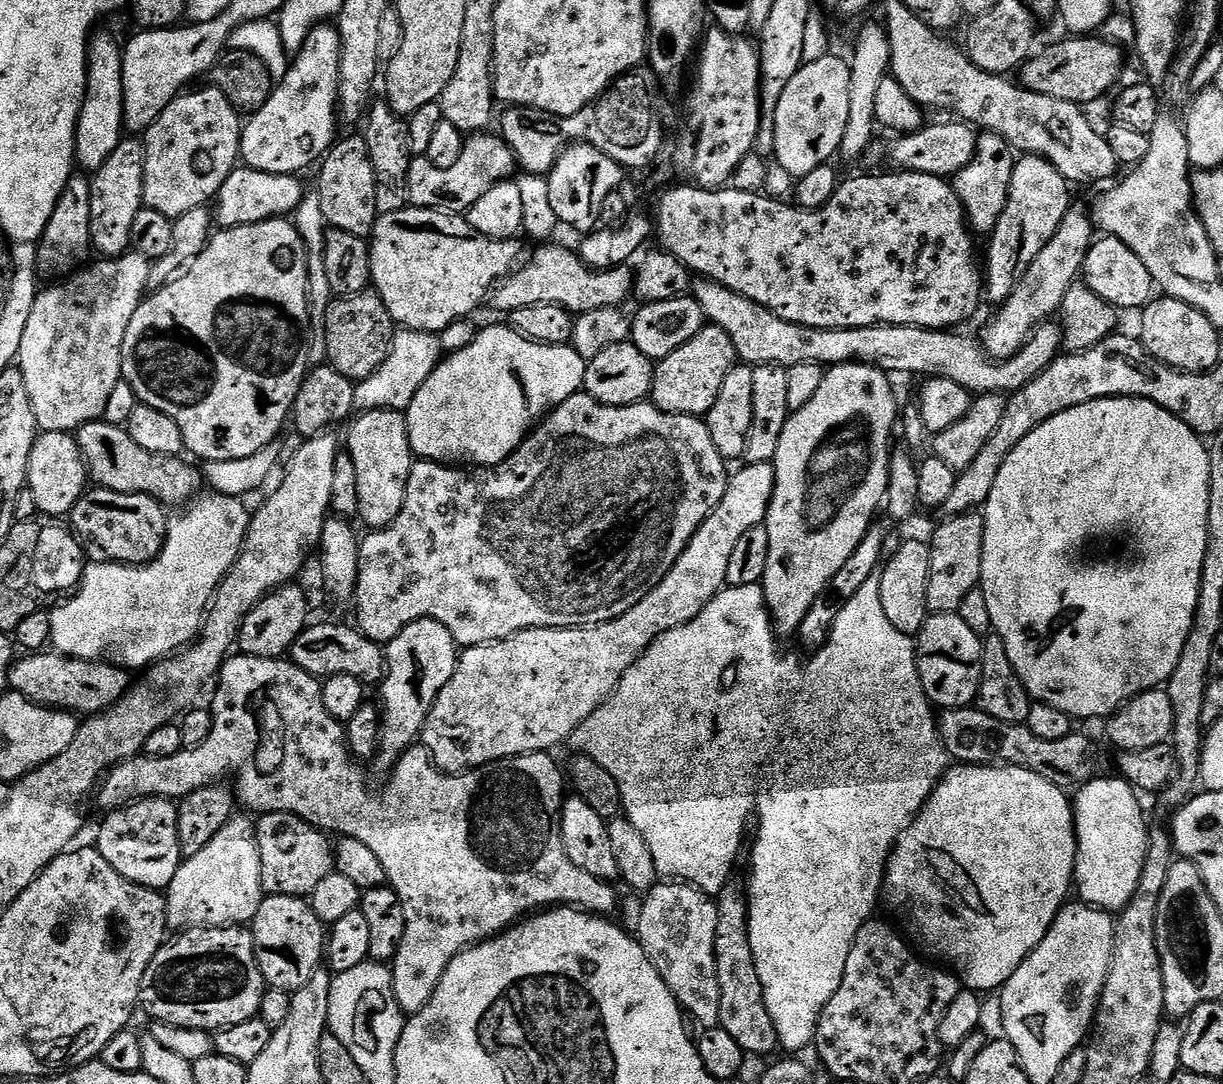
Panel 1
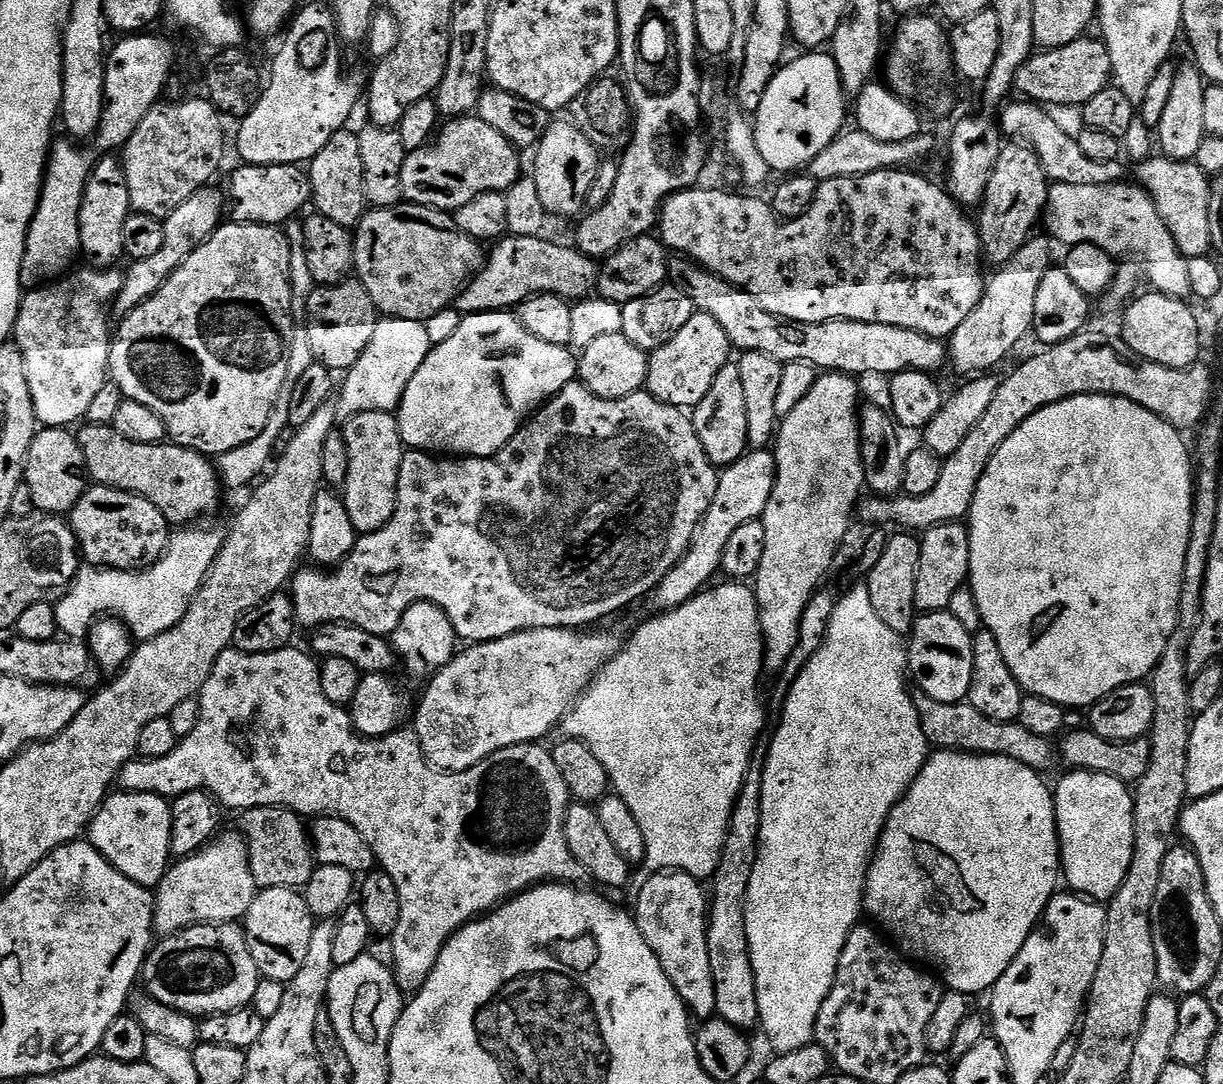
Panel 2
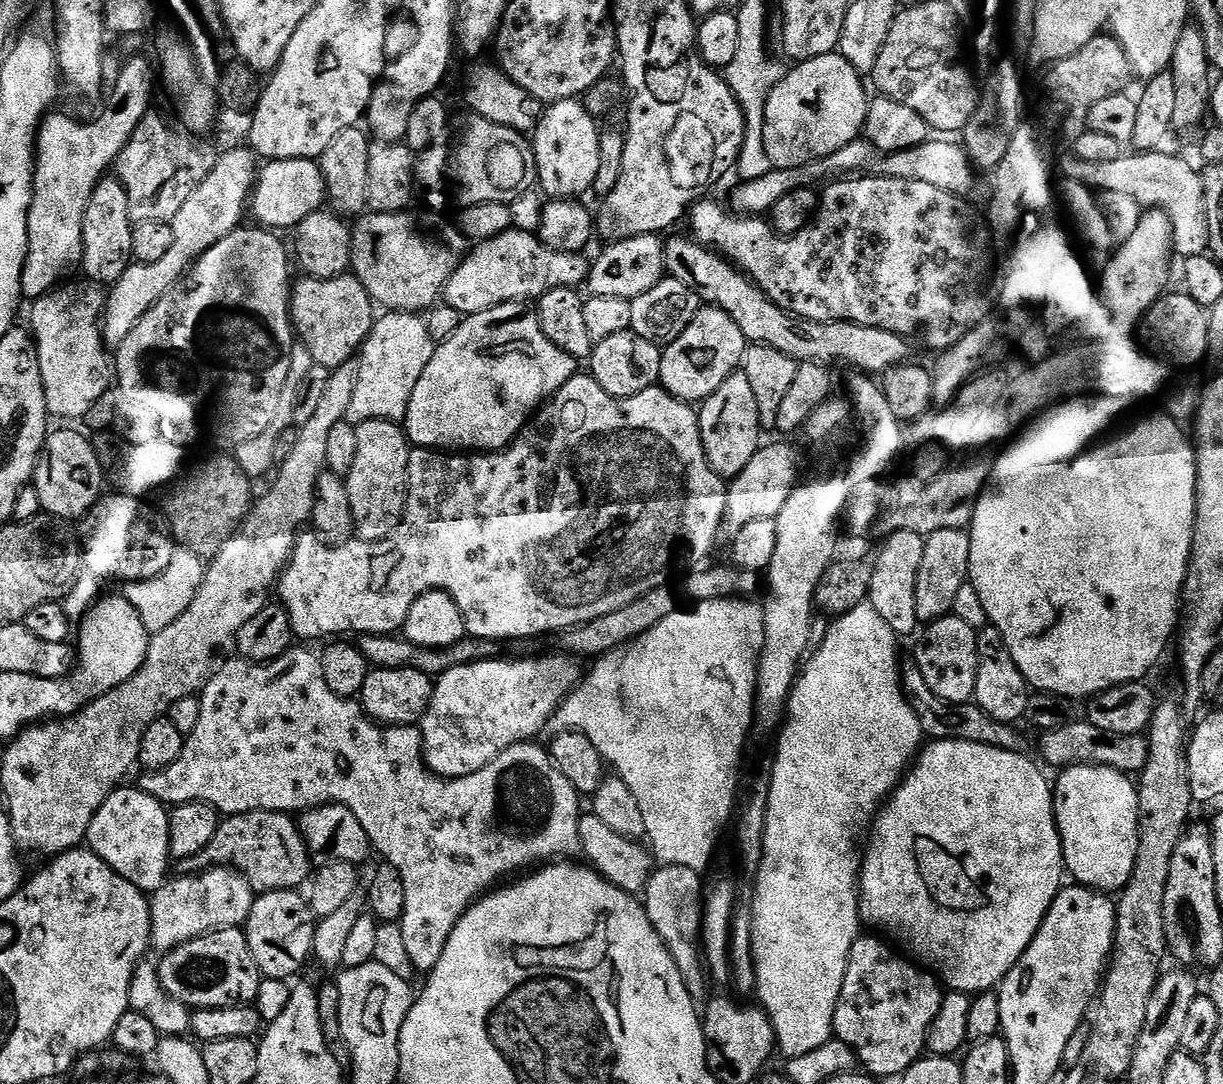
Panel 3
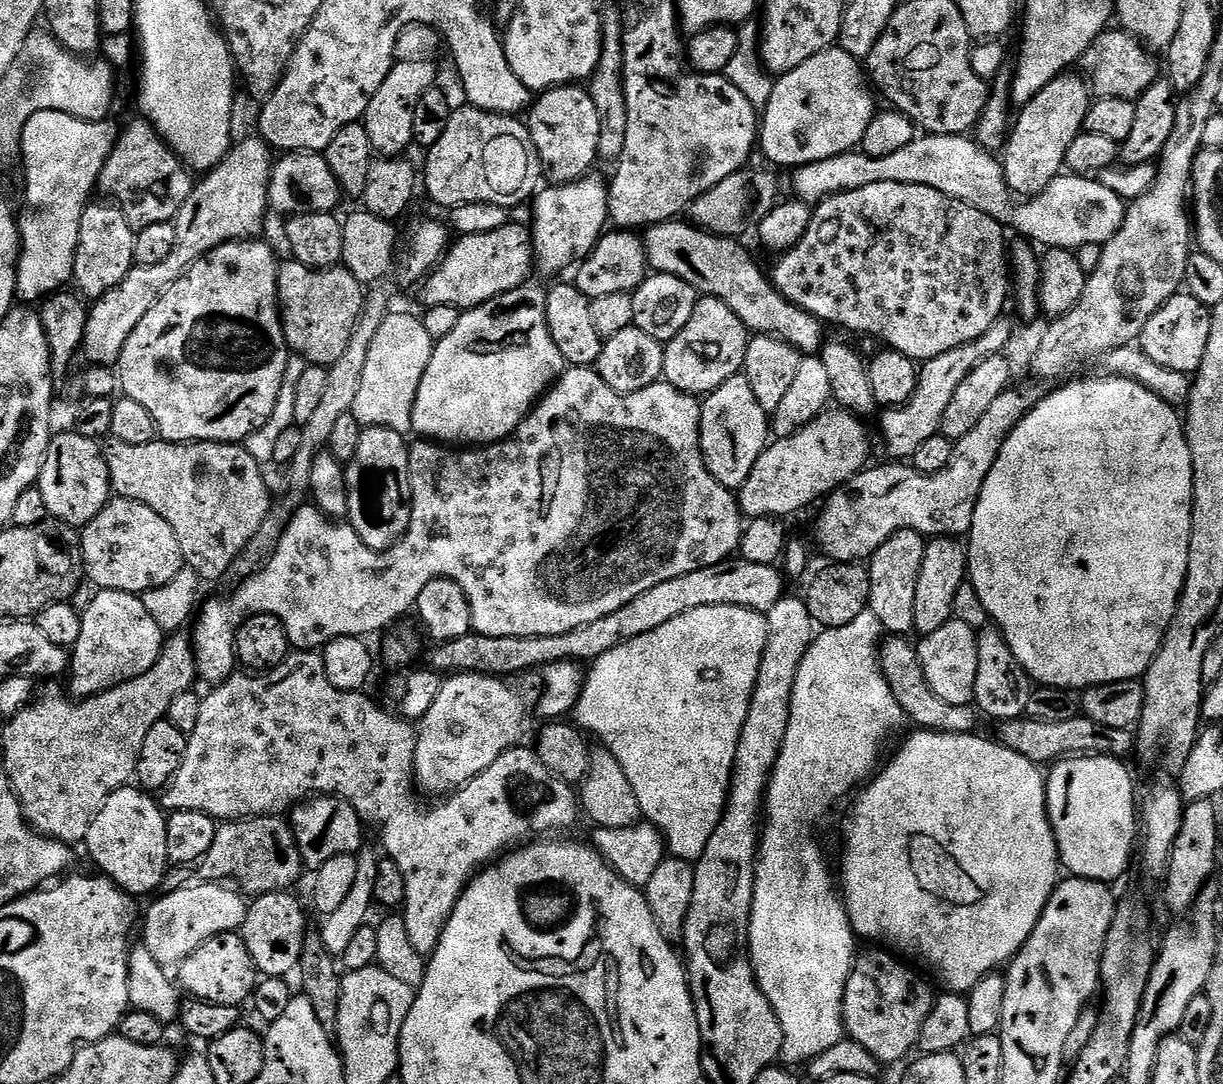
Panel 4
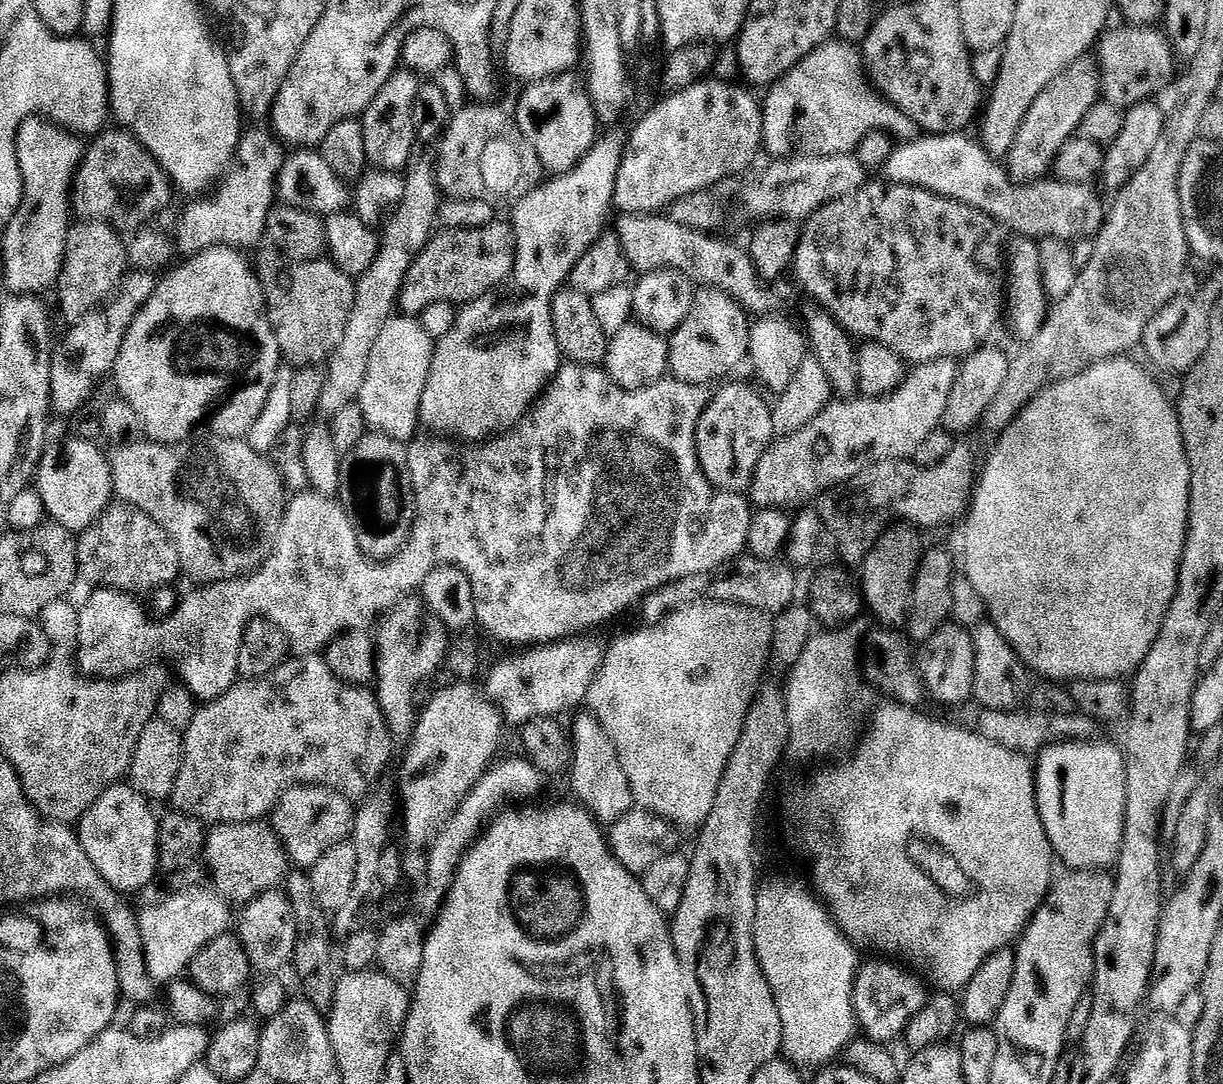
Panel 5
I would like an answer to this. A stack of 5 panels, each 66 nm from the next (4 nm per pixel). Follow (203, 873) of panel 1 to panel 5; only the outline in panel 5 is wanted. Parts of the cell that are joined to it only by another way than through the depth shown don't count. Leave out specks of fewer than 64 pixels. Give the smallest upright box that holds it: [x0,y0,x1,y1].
[139,886,234,986]

